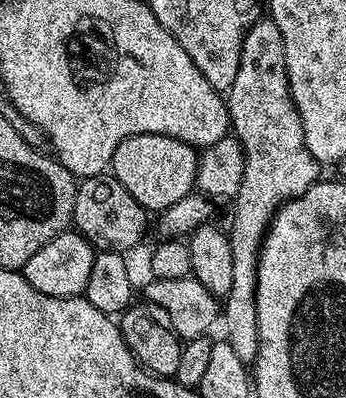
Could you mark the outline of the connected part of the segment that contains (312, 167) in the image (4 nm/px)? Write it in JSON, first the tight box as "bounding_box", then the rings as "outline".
{"bounding_box":[224,16,320,363],"outline":[[[269,16],[259,17],[258,23],[244,36],[244,44],[240,52],[240,68],[236,68],[236,80],[232,80],[226,98],[226,106],[230,110],[230,128],[233,137],[242,145],[244,160],[244,180],[240,180],[238,193],[232,199],[234,219],[228,225],[228,237],[232,248],[232,288],[224,296],[224,322],[226,318],[225,341],[232,344],[236,356],[244,363],[253,363],[258,355],[258,321],[256,320],[256,298],[258,296],[258,254],[262,251],[262,239],[265,238],[271,222],[280,207],[293,198],[304,196],[308,188],[319,181],[320,164],[312,152],[308,152],[308,144],[304,144],[304,124],[300,120],[300,112],[292,100],[290,81],[286,71],[284,56],[284,36],[280,36],[280,28],[276,28],[274,19]]]}

